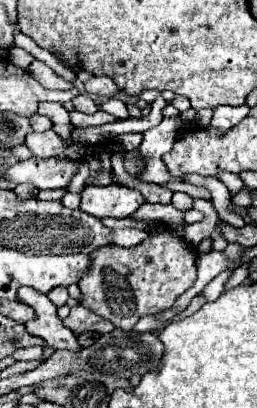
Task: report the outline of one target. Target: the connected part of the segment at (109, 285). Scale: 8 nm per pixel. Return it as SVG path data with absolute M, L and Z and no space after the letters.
M155 229L149 233L149 239L137 247L101 247L91 255L91 271L79 281L83 293L81 305L111 321L115 327L133 331L141 317L169 309L195 279L197 269L189 243L165 229Z

